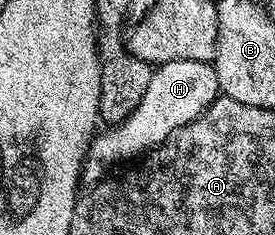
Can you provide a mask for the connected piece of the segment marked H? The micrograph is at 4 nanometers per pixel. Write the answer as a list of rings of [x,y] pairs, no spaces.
[[[170,61],[159,64],[153,70],[150,85],[146,85],[142,101],[138,101],[138,109],[134,109],[134,113],[130,113],[126,121],[111,124],[93,138],[88,146],[88,158],[84,161],[84,169],[80,173],[81,184],[99,183],[111,172],[108,170],[111,169],[112,163],[127,164],[151,151],[159,143],[165,143],[175,131],[190,125],[190,121],[198,118],[219,94],[221,89],[216,68],[212,63]]]

